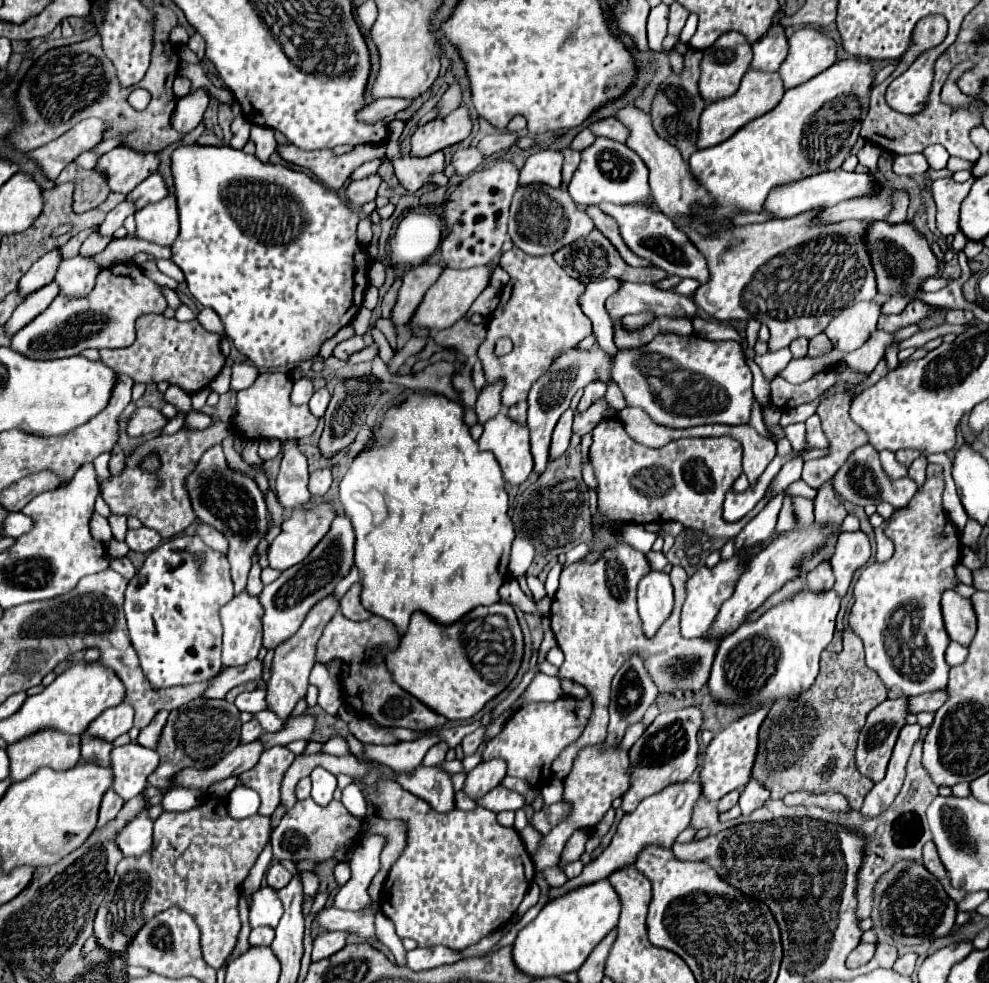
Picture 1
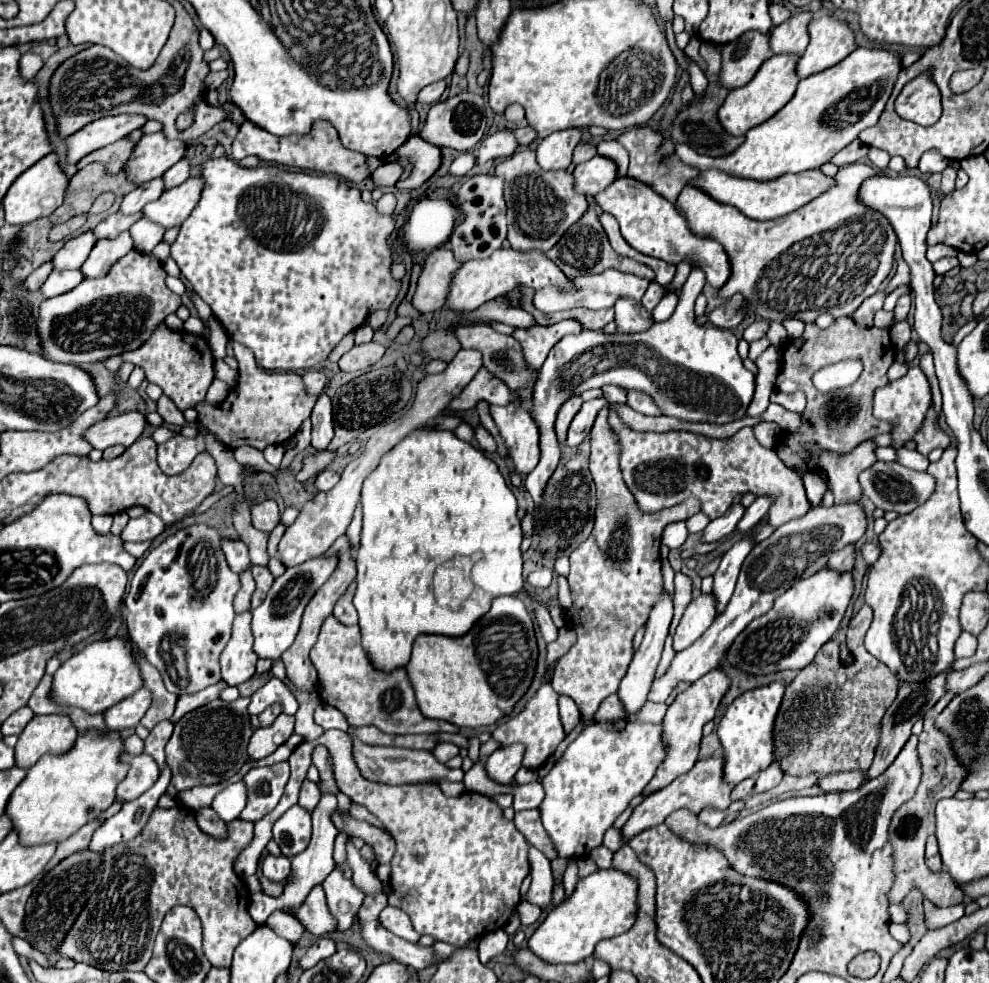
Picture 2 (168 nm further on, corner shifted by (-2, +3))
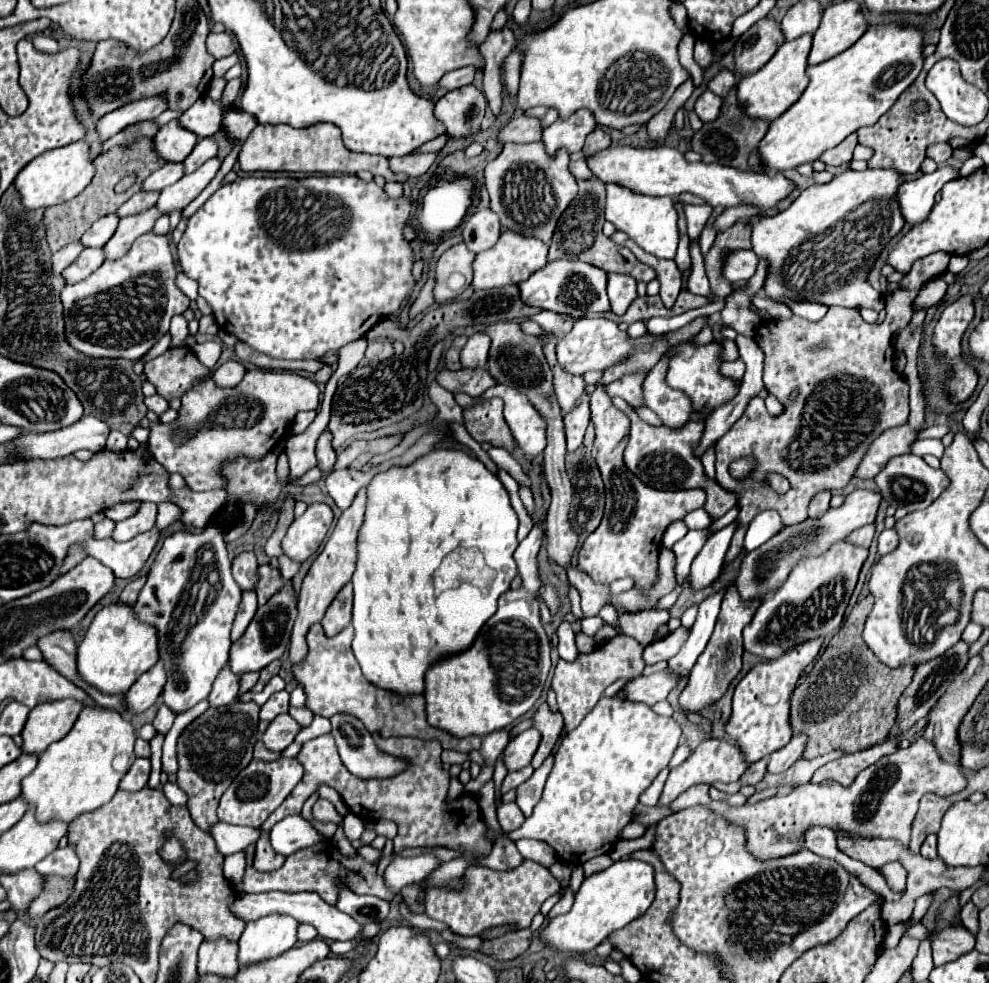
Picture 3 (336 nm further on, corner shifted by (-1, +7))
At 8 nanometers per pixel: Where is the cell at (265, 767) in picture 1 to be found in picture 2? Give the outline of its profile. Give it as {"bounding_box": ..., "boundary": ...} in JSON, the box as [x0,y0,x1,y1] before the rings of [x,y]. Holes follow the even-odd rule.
{"bounding_box":[240,762,290,822],"boundary":[[[288,762],[250,768],[244,774],[244,782],[248,786],[248,804],[240,818],[258,822],[262,816],[272,812],[284,794],[288,776],[290,776]]]}

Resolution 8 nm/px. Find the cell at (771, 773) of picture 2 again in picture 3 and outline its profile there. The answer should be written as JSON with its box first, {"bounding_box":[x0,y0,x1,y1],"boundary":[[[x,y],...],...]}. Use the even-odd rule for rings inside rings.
{"bounding_box":[767,734,807,772],"boundary":[[[795,734],[787,746],[775,750],[769,756],[769,766],[767,772],[785,772],[793,762],[797,762],[807,746],[807,736],[805,734]]]}

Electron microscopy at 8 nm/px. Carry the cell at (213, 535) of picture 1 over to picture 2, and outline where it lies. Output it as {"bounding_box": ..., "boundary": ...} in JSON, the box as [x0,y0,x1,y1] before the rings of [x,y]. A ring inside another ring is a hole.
{"bounding_box":[222,538,250,572],"boundary":[[[222,538],[222,550],[228,560],[228,566],[232,572],[240,572],[250,568],[250,558],[248,558],[248,548],[242,540],[232,540],[232,538]]]}

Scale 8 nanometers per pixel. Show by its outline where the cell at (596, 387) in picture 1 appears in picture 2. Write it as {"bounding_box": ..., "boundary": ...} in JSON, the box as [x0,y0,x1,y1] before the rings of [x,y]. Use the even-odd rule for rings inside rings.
{"bounding_box":[566,396,608,446],"boundary":[[[604,396],[582,404],[580,412],[574,416],[574,420],[572,420],[572,424],[570,424],[570,430],[568,430],[568,440],[566,440],[568,446],[578,446],[578,444],[590,434],[592,424],[594,424],[598,412],[600,412],[604,406],[608,406],[608,400],[606,400]]]}

